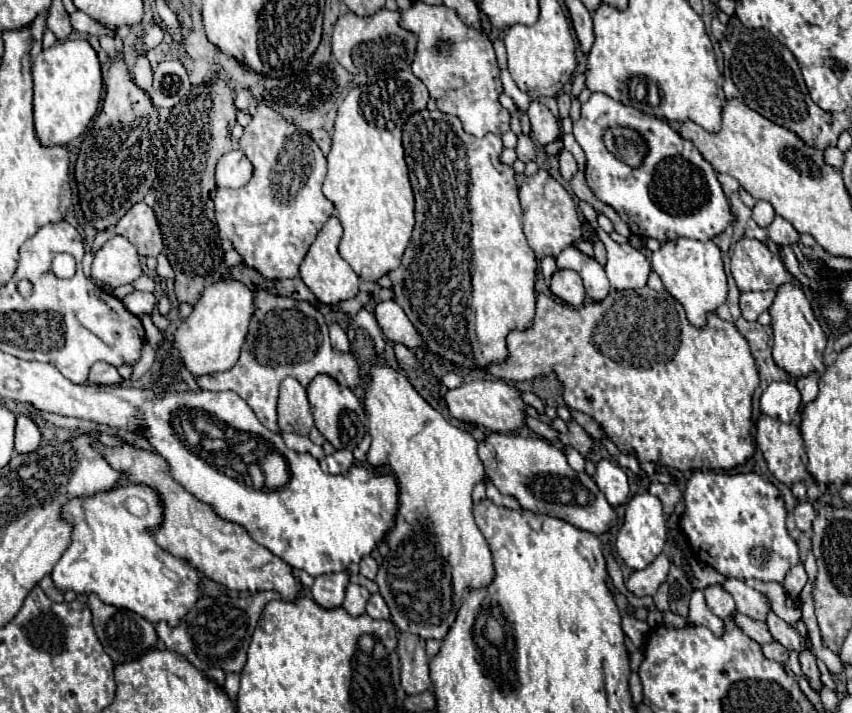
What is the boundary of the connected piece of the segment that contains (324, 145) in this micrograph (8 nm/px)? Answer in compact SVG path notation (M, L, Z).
M312 130L310 138L314 138L314 142L318 144L318 148L326 154L330 150L330 134L326 130Z

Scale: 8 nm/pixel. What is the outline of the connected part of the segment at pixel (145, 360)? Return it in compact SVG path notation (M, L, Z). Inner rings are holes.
M145 343L141 351L141 357L139 361L133 366L133 371L130 379L138 380L141 378L151 368L154 361L155 352L148 343Z

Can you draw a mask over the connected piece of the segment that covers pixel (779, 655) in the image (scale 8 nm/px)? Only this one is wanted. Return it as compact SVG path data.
M776 640L764 644L762 652L764 652L764 656L768 660L774 660L774 662L786 662L788 660L788 650L780 642L776 642Z

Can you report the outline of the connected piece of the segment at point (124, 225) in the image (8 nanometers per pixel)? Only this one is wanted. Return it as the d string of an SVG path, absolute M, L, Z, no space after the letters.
M144 202L134 204L122 220L114 226L114 234L128 238L134 246L138 246L140 256L158 256L162 252L162 236L152 208Z

